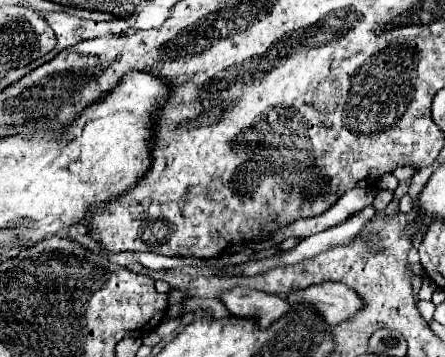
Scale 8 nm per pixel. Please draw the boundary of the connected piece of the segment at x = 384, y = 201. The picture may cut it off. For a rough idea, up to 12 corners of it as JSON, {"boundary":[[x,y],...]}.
{"boundary":[[383,189],[377,193],[373,207],[385,211],[393,201],[393,191]]}

